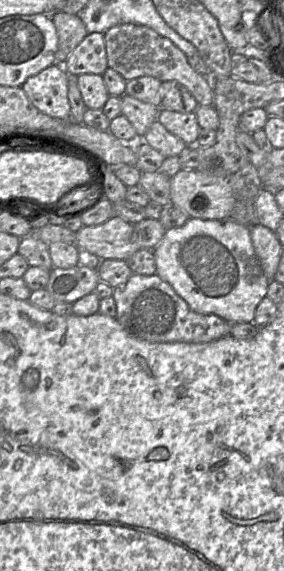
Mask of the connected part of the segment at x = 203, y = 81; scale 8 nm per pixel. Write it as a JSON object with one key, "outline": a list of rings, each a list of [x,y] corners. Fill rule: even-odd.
{"outline":[[[132,23],[116,25],[104,33],[104,42],[108,67],[118,72],[126,81],[142,76],[151,76],[161,82],[177,81],[187,88],[199,106],[213,105],[211,78],[197,73],[190,66],[186,54],[153,29]]]}

